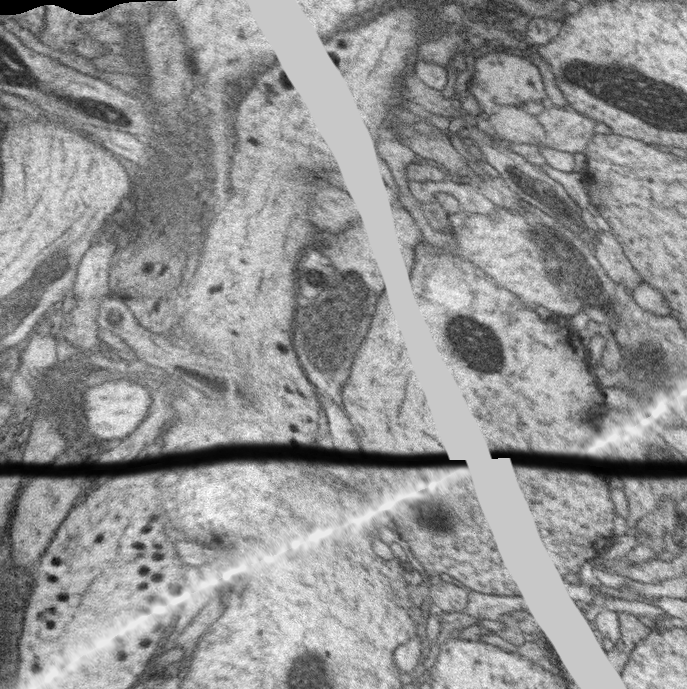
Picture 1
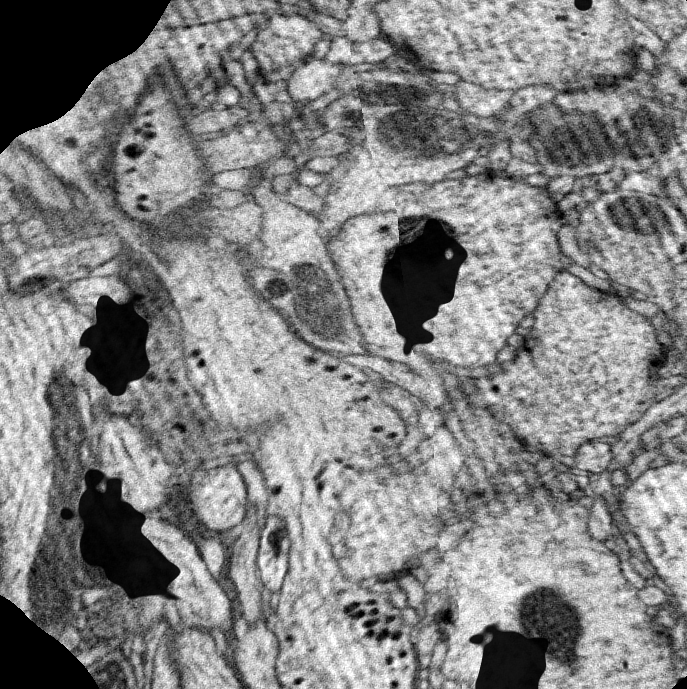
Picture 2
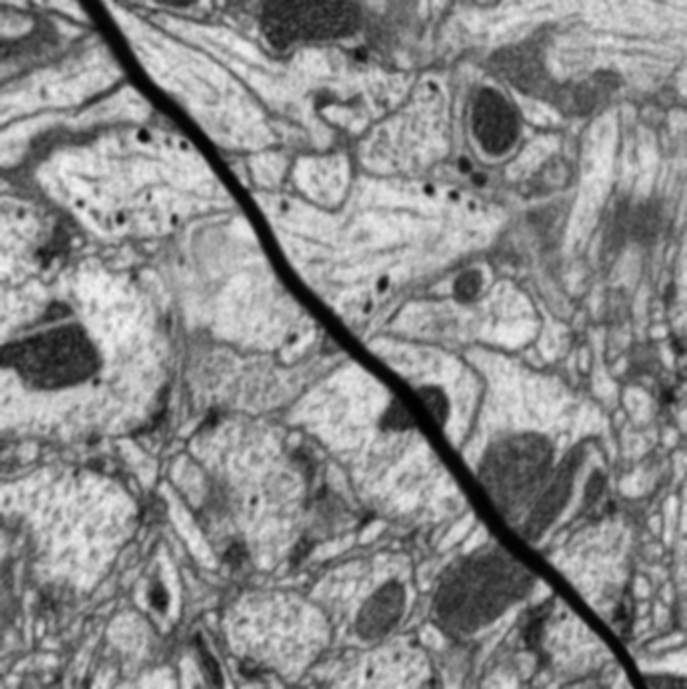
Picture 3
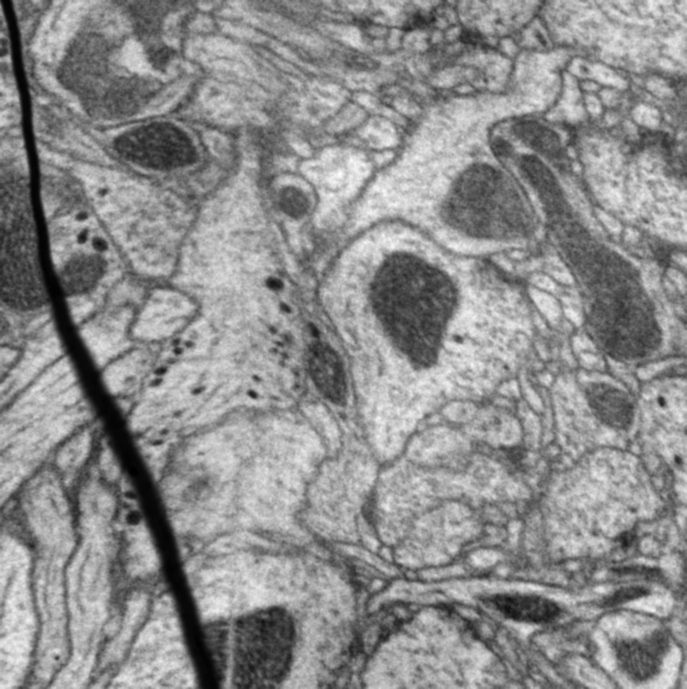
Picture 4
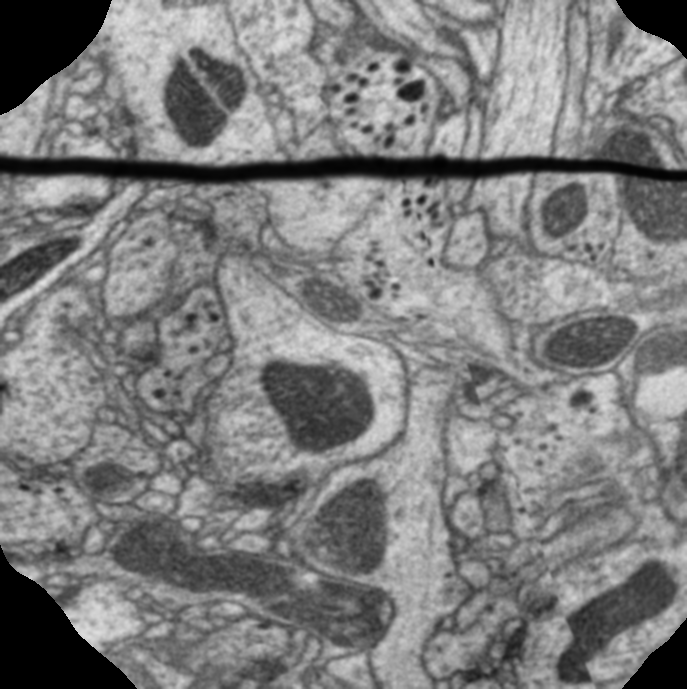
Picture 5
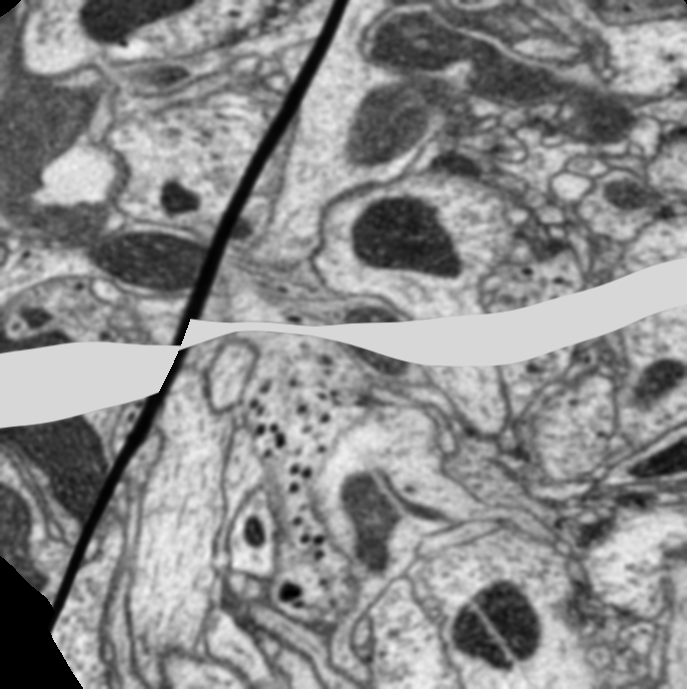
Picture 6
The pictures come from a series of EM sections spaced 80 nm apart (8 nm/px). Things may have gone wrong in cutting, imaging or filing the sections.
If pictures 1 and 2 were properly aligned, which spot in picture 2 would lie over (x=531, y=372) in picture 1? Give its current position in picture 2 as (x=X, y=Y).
(x=485, y=215)

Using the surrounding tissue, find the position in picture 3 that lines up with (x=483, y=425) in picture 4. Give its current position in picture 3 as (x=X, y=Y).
(x=329, y=495)

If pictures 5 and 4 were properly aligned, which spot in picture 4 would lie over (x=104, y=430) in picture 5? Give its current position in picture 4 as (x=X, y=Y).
(x=572, y=441)

